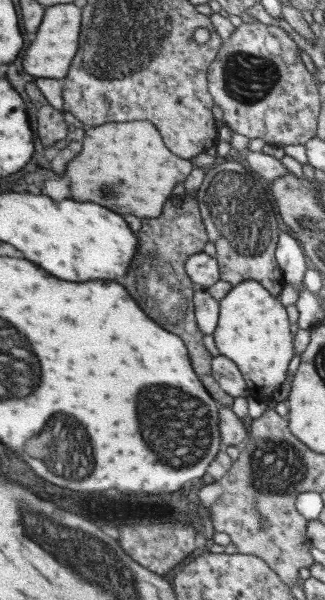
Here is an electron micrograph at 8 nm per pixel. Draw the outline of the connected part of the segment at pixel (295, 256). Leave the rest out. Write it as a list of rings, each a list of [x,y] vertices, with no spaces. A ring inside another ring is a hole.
[[[279,232],[274,258],[278,270],[284,277],[285,284],[291,284],[301,291],[303,272],[307,268],[307,261],[299,242],[287,232]]]

